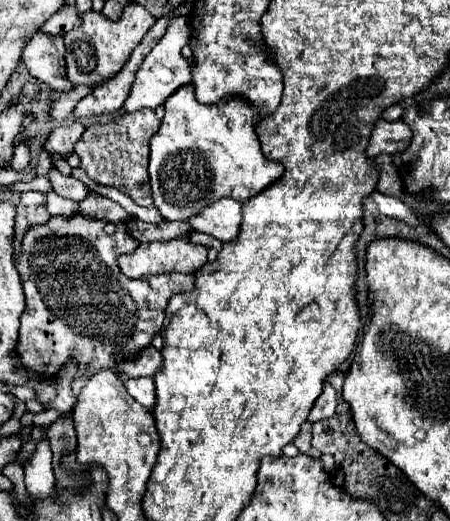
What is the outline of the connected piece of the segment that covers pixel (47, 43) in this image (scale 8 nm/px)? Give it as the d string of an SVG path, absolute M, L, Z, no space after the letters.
M37 29L31 39L27 39L27 45L23 49L23 63L27 65L33 77L41 79L51 89L69 91L73 89L73 85L67 83L67 79L63 77L63 53L65 47L61 35L47 35Z

